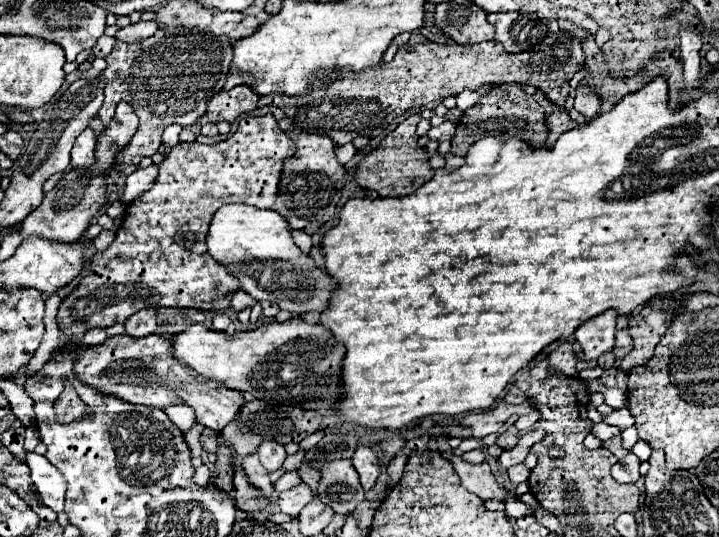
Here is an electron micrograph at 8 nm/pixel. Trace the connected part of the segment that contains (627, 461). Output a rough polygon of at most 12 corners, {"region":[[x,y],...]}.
{"region":[[627,454],[611,474],[621,484],[639,480],[641,460]]}

